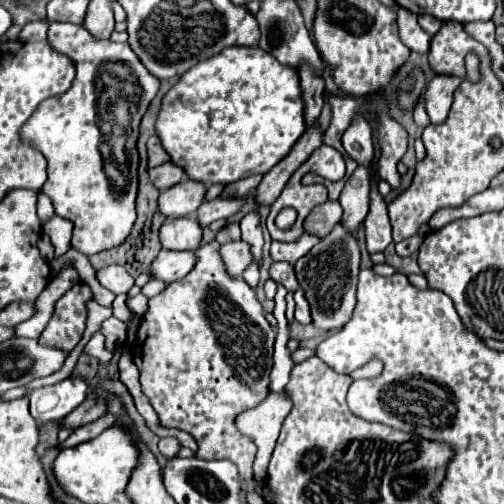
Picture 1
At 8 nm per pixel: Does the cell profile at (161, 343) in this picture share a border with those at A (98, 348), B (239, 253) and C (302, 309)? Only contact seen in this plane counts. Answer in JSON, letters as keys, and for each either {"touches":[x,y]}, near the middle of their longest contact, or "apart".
{"A":"apart","B":{"touches":[224,265]},"C":"apart"}

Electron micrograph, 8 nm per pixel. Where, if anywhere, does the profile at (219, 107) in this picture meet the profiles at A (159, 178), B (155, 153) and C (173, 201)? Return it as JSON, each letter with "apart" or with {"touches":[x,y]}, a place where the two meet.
{"A":{"touches":[179,166]},"B":{"touches":[163,146]},"C":{"touches":[197,181]}}

